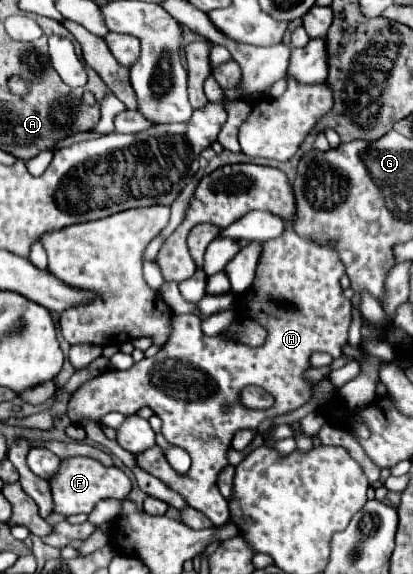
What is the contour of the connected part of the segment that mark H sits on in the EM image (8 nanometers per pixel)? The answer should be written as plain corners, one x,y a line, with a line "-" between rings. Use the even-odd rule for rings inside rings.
284,220
284,232
278,238
264,242
264,252
258,260
252,286
236,298
236,306
240,306
238,318
240,320
256,320
268,332
268,336
266,336
268,342
252,348
242,342
226,340
224,336
208,338
206,334
202,334
202,330
198,326
198,321
201,321
199,317
193,314
173,314
170,338
158,350
156,356
142,358
130,370
108,370
88,382
84,382
70,396
66,416
70,418
72,424
80,424
82,420
100,420
102,416
106,416
108,412
114,412
114,410
122,412
122,414
134,414
136,410
140,410
144,406
152,408
152,412
156,416
160,416
160,420
162,420
161,433
170,444
176,444
176,446
188,450
188,454
192,458
192,466
186,474
176,472
172,466
168,466
164,452
158,445
138,454
138,464
148,474
160,478
168,488
178,492
192,508
206,514
216,526
228,522
230,520
228,502
220,494
220,490
216,486
216,478
218,478
218,472
228,464
226,452
230,450
234,432
240,428
256,430
264,418
292,412
310,400
312,384
306,384
306,380
304,380
304,370
310,368
310,364
308,364
310,354
326,352
334,359
343,354
342,347
348,341
348,330
352,324
352,304
342,296
342,288
340,288
340,278
344,276
344,270
346,270
346,266
340,260
340,254
334,246
328,246
328,244
316,242
312,238
304,238
304,236
296,234
294,222
-
252,384
268,390
276,398
276,404
270,410
250,410
244,404
240,404
240,392

